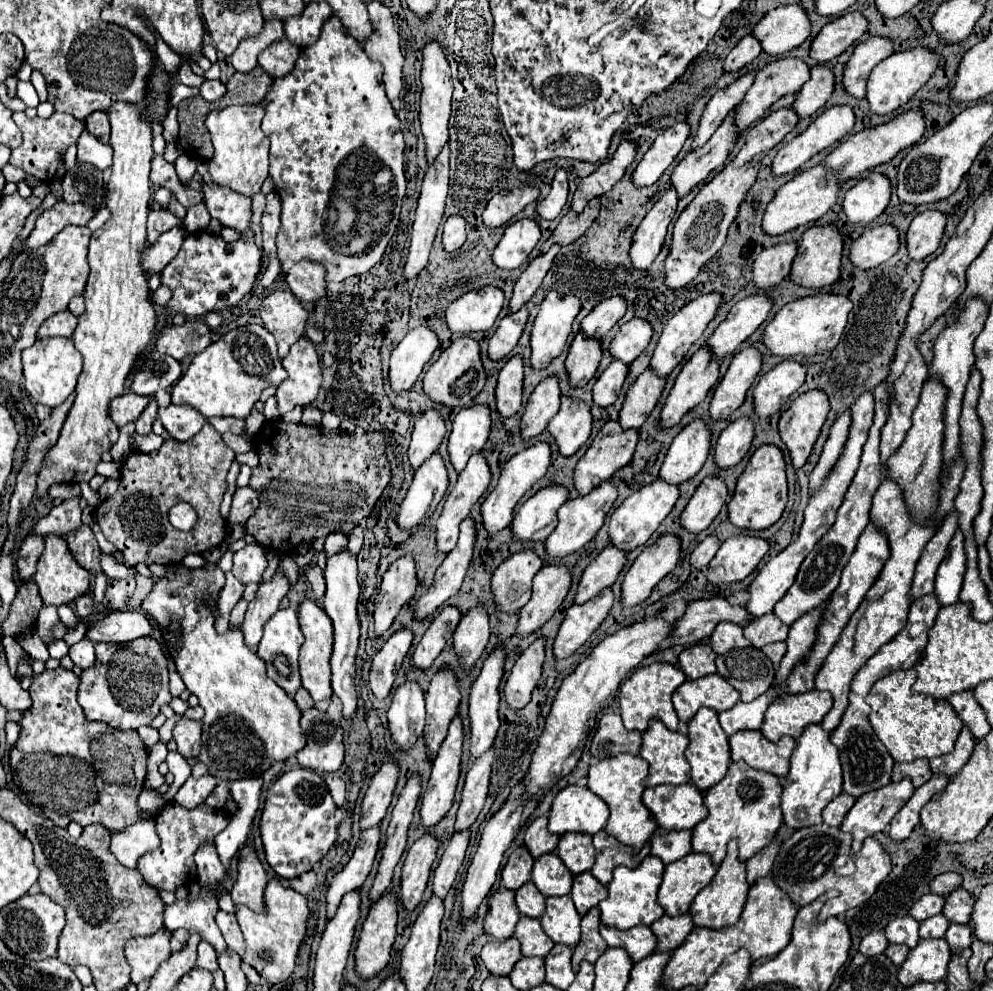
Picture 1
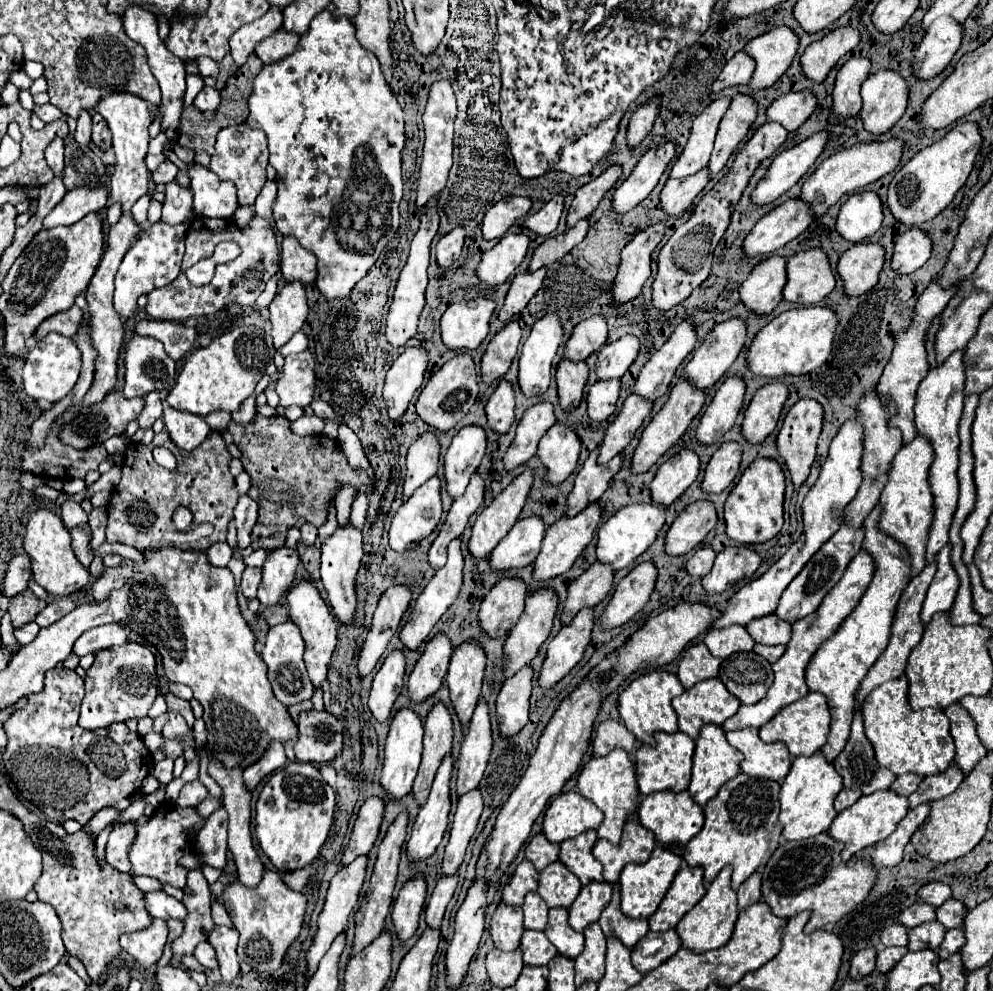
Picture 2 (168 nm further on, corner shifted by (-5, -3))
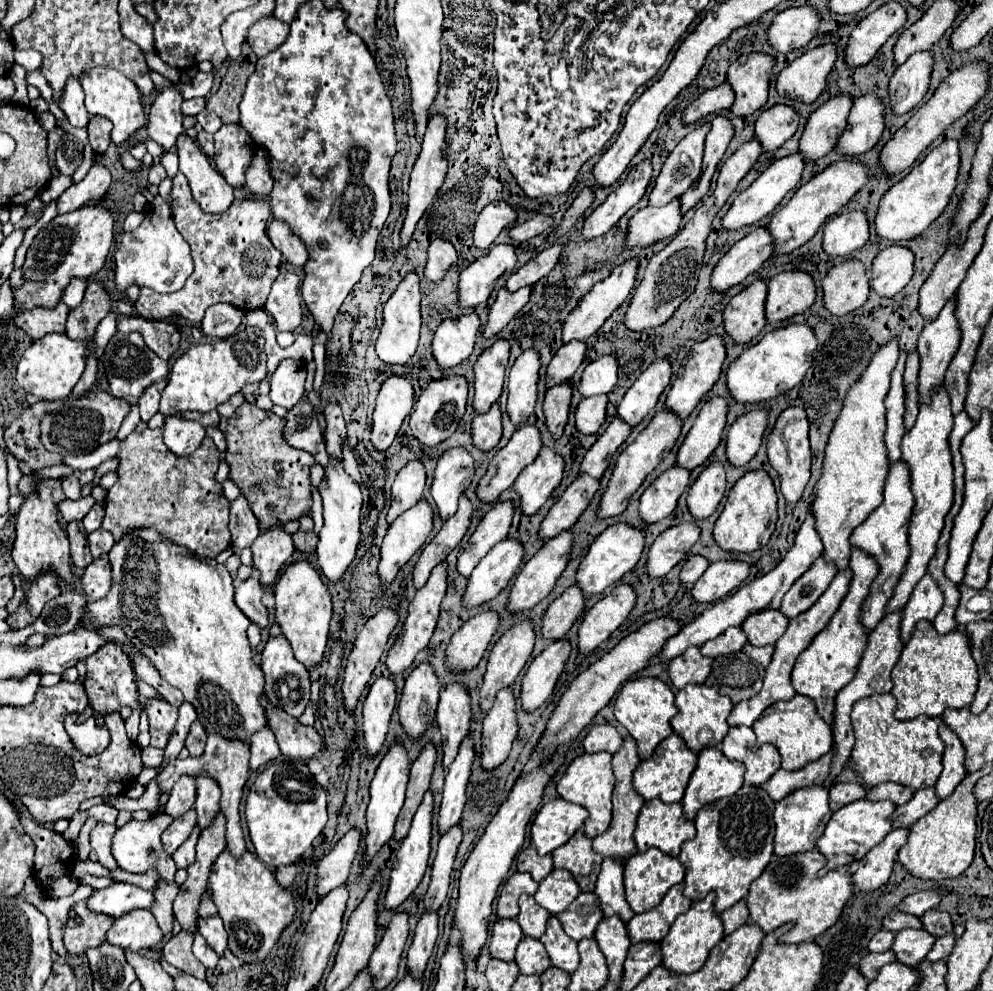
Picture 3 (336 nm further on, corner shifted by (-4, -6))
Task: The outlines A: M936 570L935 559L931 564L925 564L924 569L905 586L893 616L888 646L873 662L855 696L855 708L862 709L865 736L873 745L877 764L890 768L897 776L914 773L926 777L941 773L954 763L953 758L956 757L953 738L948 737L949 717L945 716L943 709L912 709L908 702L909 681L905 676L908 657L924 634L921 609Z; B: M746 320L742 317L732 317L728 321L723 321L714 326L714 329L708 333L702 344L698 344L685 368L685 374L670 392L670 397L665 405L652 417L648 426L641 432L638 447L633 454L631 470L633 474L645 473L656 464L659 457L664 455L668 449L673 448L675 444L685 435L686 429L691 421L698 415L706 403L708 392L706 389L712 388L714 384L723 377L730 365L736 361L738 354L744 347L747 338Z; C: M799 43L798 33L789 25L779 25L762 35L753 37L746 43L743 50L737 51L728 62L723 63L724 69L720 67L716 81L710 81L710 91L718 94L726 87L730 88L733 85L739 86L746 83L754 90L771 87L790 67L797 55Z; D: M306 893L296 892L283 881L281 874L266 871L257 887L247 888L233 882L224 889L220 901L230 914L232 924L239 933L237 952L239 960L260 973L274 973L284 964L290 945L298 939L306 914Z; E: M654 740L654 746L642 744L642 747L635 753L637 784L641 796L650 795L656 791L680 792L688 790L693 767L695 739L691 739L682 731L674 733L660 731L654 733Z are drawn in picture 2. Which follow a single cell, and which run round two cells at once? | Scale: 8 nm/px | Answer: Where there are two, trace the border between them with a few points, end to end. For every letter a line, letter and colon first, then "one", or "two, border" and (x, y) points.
A: two, border (904, 676), (900, 675), (880, 684), (863, 699), (860, 706)
B: two, border (683, 378), (685, 377), (697, 387), (705, 390)
C: two, border (743, 49), (754, 61), (754, 68), (749, 83)
D: one
E: one

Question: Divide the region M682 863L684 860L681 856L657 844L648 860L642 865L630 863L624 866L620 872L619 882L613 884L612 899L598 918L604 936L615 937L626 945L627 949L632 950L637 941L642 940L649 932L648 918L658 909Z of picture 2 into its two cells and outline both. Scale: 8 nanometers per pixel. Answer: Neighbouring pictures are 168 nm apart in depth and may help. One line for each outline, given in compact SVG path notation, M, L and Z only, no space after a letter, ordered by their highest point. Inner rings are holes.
M657 844L647 861L638 865L630 863L622 868L619 876L620 909L630 919L647 919L652 916L670 888L670 884L684 860L665 846Z
M619 882L613 884L613 895L607 907L604 908L598 923L604 936L615 937L626 945L627 949L636 946L637 941L642 940L649 932L647 919L630 919L624 916L620 909Z

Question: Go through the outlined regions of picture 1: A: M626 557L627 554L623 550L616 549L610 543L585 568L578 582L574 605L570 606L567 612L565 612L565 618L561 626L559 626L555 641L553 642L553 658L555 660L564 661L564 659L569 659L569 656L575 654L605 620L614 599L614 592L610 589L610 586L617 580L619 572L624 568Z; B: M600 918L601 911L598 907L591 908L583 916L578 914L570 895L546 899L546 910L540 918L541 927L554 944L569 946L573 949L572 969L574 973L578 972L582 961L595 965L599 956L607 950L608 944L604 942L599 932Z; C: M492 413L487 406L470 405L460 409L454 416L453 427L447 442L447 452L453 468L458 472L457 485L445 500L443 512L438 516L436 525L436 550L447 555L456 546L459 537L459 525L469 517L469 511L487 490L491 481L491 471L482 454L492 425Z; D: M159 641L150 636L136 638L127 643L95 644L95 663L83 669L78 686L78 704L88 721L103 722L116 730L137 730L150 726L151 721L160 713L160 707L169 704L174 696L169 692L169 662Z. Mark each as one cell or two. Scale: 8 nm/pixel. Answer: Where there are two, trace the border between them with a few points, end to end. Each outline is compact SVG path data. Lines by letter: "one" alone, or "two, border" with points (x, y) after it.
A: two, border (609, 588), (606, 587), (587, 601), (574, 605)
B: two, border (582, 916), (579, 923), (580, 938), (573, 949)
C: two, border (481, 452), (475, 452), (468, 458), (461, 473)
D: one

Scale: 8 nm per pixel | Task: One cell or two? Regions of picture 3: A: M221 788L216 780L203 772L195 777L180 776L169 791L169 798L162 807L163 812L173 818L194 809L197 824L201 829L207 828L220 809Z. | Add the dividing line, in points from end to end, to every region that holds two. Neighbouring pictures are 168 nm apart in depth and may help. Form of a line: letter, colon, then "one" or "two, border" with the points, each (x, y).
A: two, border (194, 777), (195, 794), (192, 808)

